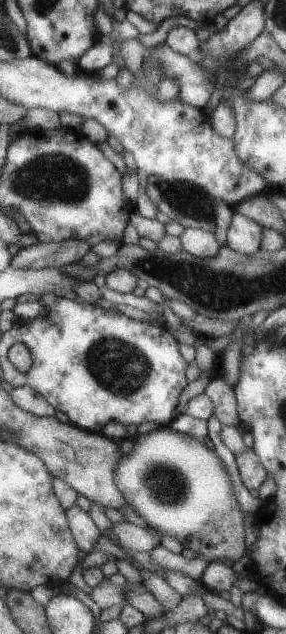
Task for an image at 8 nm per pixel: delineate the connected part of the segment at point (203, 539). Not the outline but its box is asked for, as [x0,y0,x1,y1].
[114,426,248,563]

